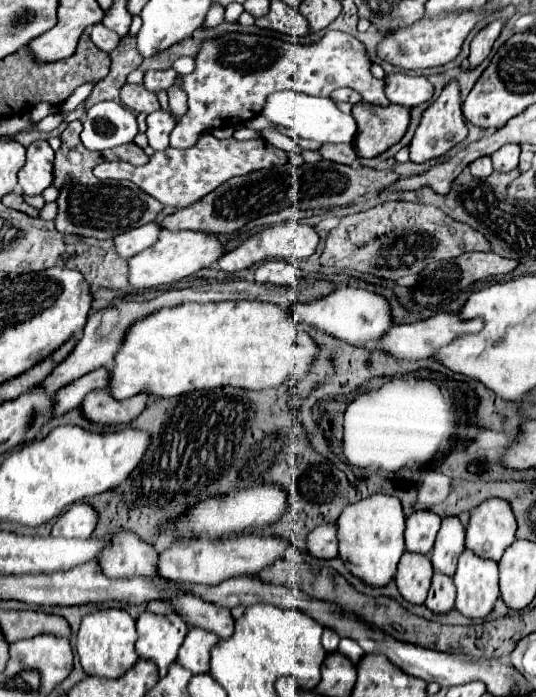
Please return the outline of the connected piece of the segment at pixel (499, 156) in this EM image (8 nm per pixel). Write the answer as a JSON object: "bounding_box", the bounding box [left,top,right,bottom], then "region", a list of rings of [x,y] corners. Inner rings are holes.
{"bounding_box":[492,144,520,172],"region":[[[506,144],[498,152],[492,154],[494,170],[496,172],[510,172],[518,166],[518,156],[520,156],[520,146],[518,144]]]}

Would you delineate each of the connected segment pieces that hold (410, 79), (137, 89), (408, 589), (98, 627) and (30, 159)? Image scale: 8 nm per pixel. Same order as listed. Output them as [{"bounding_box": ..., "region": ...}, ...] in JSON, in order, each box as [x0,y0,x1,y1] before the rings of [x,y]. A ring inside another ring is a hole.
[{"bounding_box":[386,72,434,108],"region":[[[394,72],[386,76],[386,96],[392,104],[414,108],[428,102],[434,96],[434,86],[424,76]]]},{"bounding_box":[120,84,160,114],"region":[[[126,84],[126,86],[120,90],[120,98],[122,98],[124,106],[128,106],[128,108],[134,110],[134,112],[150,114],[150,112],[160,110],[160,104],[158,104],[156,94],[148,92],[144,86]]]},{"bounding_box":[396,552,432,604],"region":[[[404,552],[398,564],[396,586],[410,604],[424,604],[432,580],[432,564],[424,554]]]},{"bounding_box":[76,610,138,678],"region":[[[96,610],[88,616],[84,616],[82,626],[76,636],[76,650],[80,656],[80,664],[88,676],[100,676],[100,678],[120,678],[124,672],[128,672],[136,660],[138,654],[134,650],[134,644],[138,640],[136,624],[124,610]]]},{"bounding_box":[18,140,54,196],"region":[[[38,140],[26,150],[26,164],[18,172],[18,184],[24,196],[42,194],[54,180],[54,150]]]}]

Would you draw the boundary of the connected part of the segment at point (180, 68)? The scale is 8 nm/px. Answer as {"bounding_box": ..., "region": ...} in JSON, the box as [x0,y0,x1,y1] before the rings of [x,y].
{"bounding_box":[172,57,195,75],"region":[[[181,57],[174,62],[172,67],[174,70],[176,70],[178,75],[187,75],[194,70],[195,61],[190,57]]]}

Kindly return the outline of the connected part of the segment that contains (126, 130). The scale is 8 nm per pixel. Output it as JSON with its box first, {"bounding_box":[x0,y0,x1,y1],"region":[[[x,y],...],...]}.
{"bounding_box":[80,102,136,150],"region":[[[98,102],[82,118],[80,140],[88,150],[108,150],[128,144],[136,134],[136,114],[116,102]]]}

